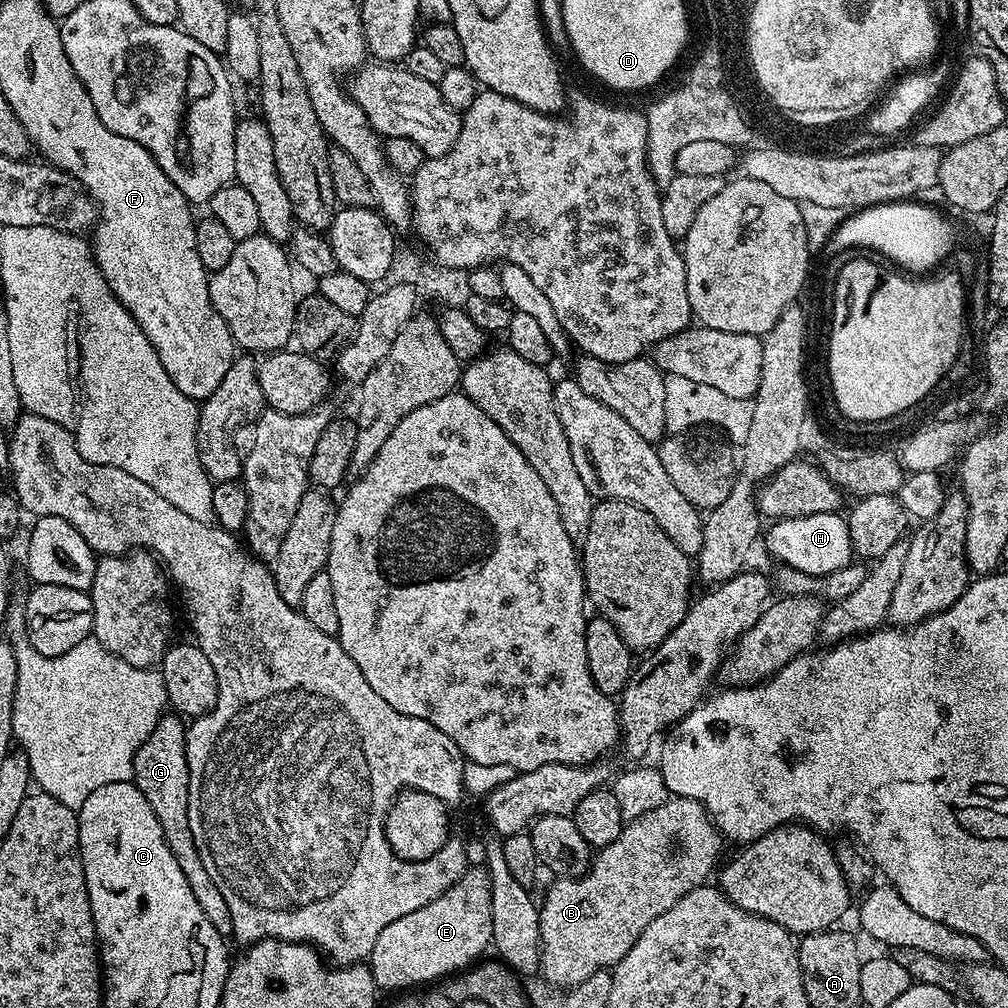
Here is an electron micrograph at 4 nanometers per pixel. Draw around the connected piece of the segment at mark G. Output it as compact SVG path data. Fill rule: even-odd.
M165 714L160 717L158 726L142 742L138 754L134 758L132 780L146 794L146 802L150 802L150 810L158 814L158 822L162 822L162 834L166 838L166 846L170 846L170 854L178 861L182 874L186 874L186 882L190 890L194 890L194 898L198 898L198 906L202 906L202 914L210 918L214 930L221 934L232 931L230 909L226 907L226 898L218 890L218 885L206 874L206 865L198 854L198 846L194 846L194 838L190 834L190 774L186 766L186 724L179 715Z

